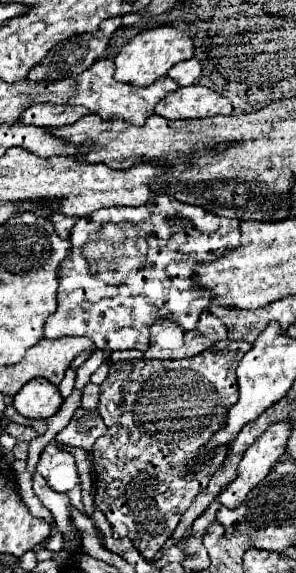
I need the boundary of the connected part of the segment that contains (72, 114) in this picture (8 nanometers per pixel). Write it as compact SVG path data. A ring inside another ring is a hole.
M32 105L20 115L22 125L42 125L42 127L62 127L72 125L82 115L86 115L84 107L72 105Z

